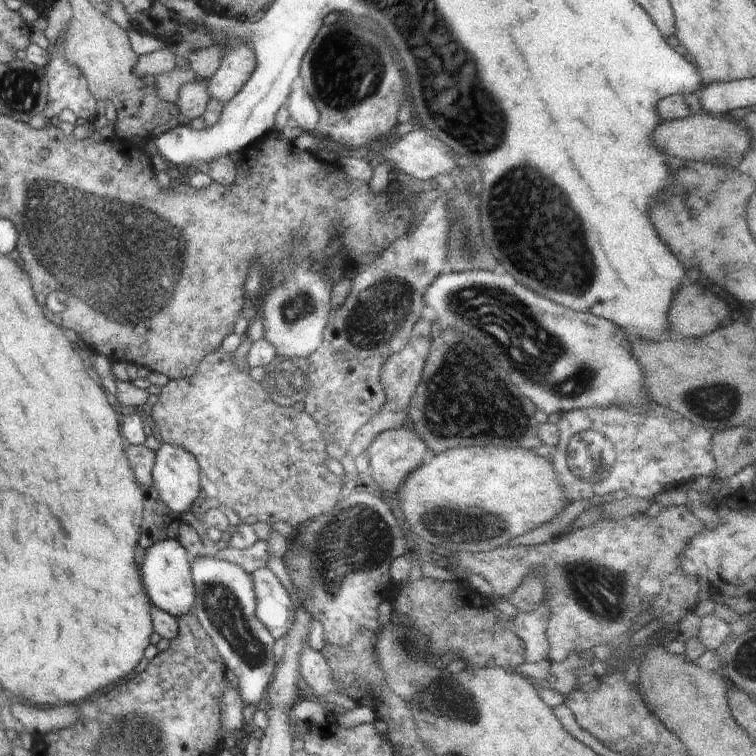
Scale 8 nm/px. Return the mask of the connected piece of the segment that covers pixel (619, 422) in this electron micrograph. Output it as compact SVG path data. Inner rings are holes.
M652 404L646 418L634 416L632 408L578 408L563 413L556 424L559 441L553 468L560 476L563 496L568 501L590 500L594 496L626 490L632 497L650 501L667 489L689 485L697 476L713 476L713 431L706 430L682 418L678 412ZM589 449L595 455L596 472L586 476L574 464L577 450Z

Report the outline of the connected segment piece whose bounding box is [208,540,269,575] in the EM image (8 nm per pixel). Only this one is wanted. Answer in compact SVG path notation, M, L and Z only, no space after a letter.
M258 540L250 548L245 548L244 550L232 548L230 545L219 552L209 549L208 556L216 556L216 558L229 560L251 575L255 570L267 566L267 562L269 561L268 542L267 540Z

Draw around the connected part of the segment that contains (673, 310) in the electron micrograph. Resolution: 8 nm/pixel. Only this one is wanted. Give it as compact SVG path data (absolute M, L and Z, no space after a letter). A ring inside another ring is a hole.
M683 281L668 306L670 330L678 336L706 336L718 327L733 324L726 300L697 283Z

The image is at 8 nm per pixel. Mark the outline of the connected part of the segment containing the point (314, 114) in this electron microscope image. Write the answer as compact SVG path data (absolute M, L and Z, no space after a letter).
M300 77L292 85L290 96L288 96L285 105L289 116L296 121L297 126L300 126L303 132L308 133L312 130L318 132L320 113L314 102L312 102L312 98L308 96L308 92L304 90Z

